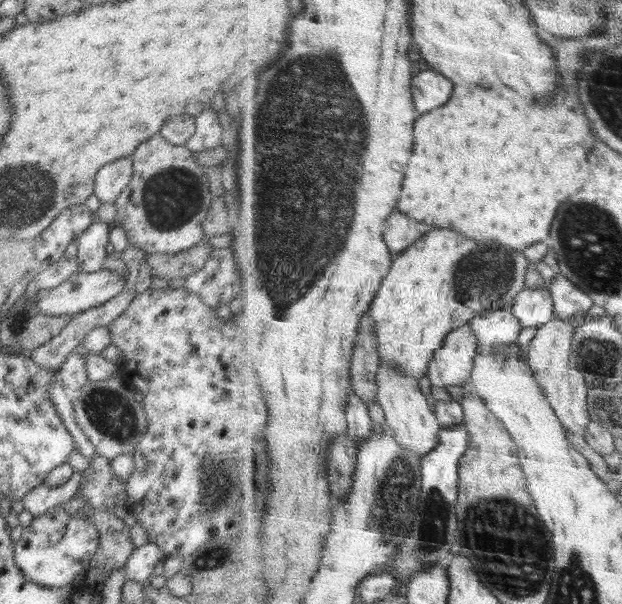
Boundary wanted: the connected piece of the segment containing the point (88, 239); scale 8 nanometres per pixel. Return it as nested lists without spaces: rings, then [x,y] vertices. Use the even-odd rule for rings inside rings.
[[[95,217],[93,224],[76,238],[78,243],[79,270],[81,273],[97,272],[103,269],[109,244],[108,224]]]

